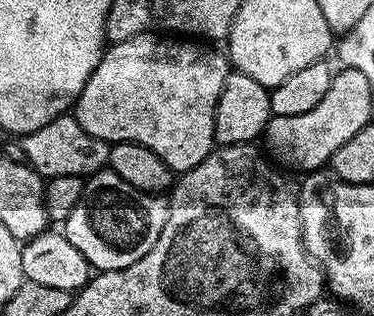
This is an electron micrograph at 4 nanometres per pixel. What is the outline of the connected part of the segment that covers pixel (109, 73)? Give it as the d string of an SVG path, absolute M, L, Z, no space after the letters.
M161 33L136 35L112 44L77 98L75 117L79 125L83 125L91 137L104 139L110 145L138 143L151 149L151 153L160 157L174 173L195 169L195 165L206 159L215 146L213 130L217 102L231 70L228 58L209 47L212 46L201 41L186 41Z

